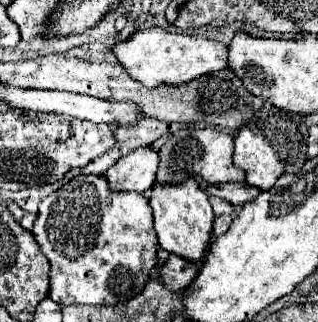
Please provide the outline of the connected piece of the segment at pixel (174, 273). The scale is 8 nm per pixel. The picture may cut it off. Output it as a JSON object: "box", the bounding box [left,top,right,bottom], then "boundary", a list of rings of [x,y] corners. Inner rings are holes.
{"box":[158,255,200,291],"boundary":[[[170,255],[166,263],[158,269],[158,281],[170,291],[184,291],[198,275],[198,269],[200,265],[190,265],[190,261],[182,261],[180,257]]]}

